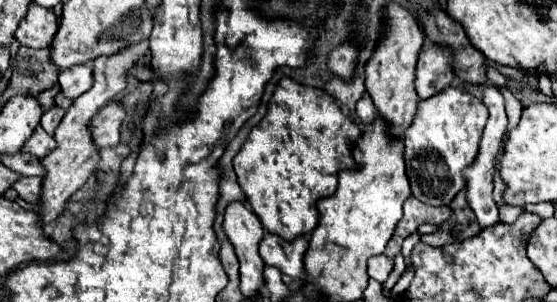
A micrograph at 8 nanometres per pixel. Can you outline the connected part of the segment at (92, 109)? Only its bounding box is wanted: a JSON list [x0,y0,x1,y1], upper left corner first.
[40,39,150,223]

